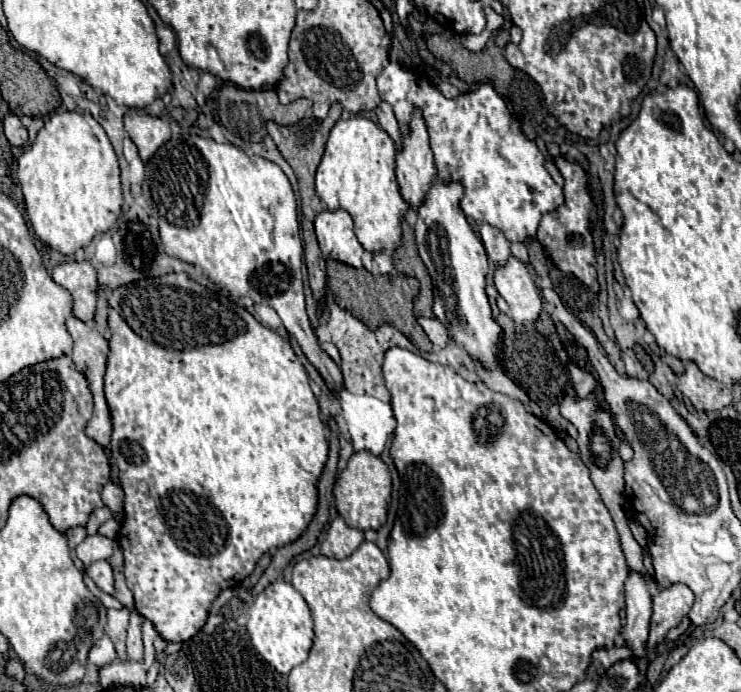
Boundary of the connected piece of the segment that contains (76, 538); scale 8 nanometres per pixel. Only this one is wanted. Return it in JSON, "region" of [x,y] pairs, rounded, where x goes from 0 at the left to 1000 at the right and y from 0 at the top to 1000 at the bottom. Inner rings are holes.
{"region":[[[104,760],[104,763],[99,763],[99,766],[90,766],[90,769],[88,769],[88,777],[90,777],[93,795],[99,798],[101,789],[104,789],[107,783],[112,783],[115,775],[117,775],[117,772],[115,772],[115,763],[112,763],[112,760]]]}

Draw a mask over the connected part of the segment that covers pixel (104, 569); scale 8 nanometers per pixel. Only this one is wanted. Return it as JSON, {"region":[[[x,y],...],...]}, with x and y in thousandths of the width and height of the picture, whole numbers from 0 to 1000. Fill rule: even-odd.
{"region":[[[134,809],[134,812],[126,812],[117,824],[117,829],[126,835],[126,841],[142,855],[142,858],[150,858],[155,861],[155,847],[152,847],[152,824],[150,824],[150,815],[144,809]]]}

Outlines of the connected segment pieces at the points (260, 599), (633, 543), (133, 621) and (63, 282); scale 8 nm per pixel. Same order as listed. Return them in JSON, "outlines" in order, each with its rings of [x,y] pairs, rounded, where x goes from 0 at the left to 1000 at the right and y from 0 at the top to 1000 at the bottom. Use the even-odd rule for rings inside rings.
{"outlines":[[[[385,838],[363,844],[339,873],[333,913],[344,939],[371,965],[377,974],[390,974],[393,965],[412,957],[422,934],[422,896],[412,864]]],[[[773,569],[762,572],[760,581],[754,584],[757,590],[757,601],[765,604],[779,621],[781,621],[781,630],[779,630],[779,642],[781,642],[781,656],[784,656],[784,665],[789,668],[789,673],[798,679],[798,691],[800,691],[800,699],[806,702],[816,731],[822,734],[825,746],[827,746],[827,754],[833,760],[833,769],[835,769],[835,777],[838,777],[838,792],[841,792],[841,801],[843,801],[843,809],[849,815],[849,824],[854,827],[862,827],[865,835],[879,844],[879,832],[870,827],[870,818],[868,818],[868,792],[860,786],[860,780],[854,777],[852,766],[849,766],[849,749],[841,737],[841,665],[835,662],[835,633],[830,630],[830,616],[827,616],[827,607],[822,604],[822,598],[814,592],[814,587],[803,578],[803,575],[789,575],[789,578],[776,578]]],[[[179,884],[174,893],[171,908],[171,945],[177,954],[190,957],[193,954],[193,913],[190,913],[193,890],[188,884]]],[[[88,379],[69,390],[72,405],[96,422],[99,454],[112,465],[126,465],[131,445],[131,399],[120,379]]]]}

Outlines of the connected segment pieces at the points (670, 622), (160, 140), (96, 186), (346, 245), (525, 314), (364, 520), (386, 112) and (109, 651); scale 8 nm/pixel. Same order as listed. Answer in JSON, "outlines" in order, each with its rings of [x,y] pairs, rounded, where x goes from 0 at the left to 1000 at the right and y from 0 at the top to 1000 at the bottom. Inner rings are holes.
{"outlines":[[[[908,844],[881,864],[881,890],[876,908],[873,936],[887,934],[897,916],[911,908],[935,876],[935,855],[924,844]]],[[[174,159],[169,165],[169,191],[182,205],[193,234],[198,234],[231,199],[225,171],[190,168],[185,159]]],[[[72,165],[42,217],[26,228],[23,257],[47,341],[88,370],[120,355],[126,341],[144,335],[163,309],[161,234],[142,188],[120,165]]],[[[436,303],[425,315],[425,338],[436,376],[455,376],[476,387],[490,387],[487,370],[493,361],[484,353],[474,312],[466,303]]],[[[690,370],[682,384],[671,384],[668,416],[684,434],[692,465],[722,471],[733,434],[711,384],[703,376]]],[[[479,653],[471,662],[468,676],[457,685],[452,697],[452,720],[455,720],[455,737],[466,749],[466,754],[484,766],[511,766],[522,751],[522,728],[528,723],[528,682],[522,671],[498,653]]],[[[514,147],[514,150],[506,156],[506,165],[509,165],[511,182],[530,199],[530,205],[533,205],[536,214],[538,214],[538,211],[541,211],[541,191],[538,191],[538,179],[536,179],[536,171],[533,171],[530,156],[528,156],[522,147]]],[[[139,919],[136,925],[131,925],[126,931],[126,939],[120,942],[120,957],[126,957],[128,962],[142,962],[150,960],[152,954],[158,954],[158,942],[152,936],[152,928],[147,919]]]]}

